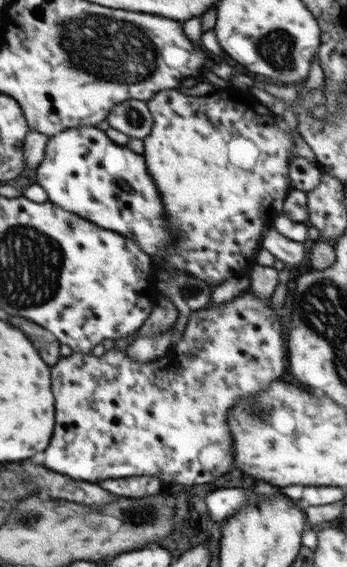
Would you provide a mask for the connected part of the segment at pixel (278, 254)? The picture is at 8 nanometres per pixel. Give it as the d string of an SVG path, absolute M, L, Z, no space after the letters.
M273 225L263 228L261 248L267 249L288 268L296 268L305 259L305 245L281 235Z

